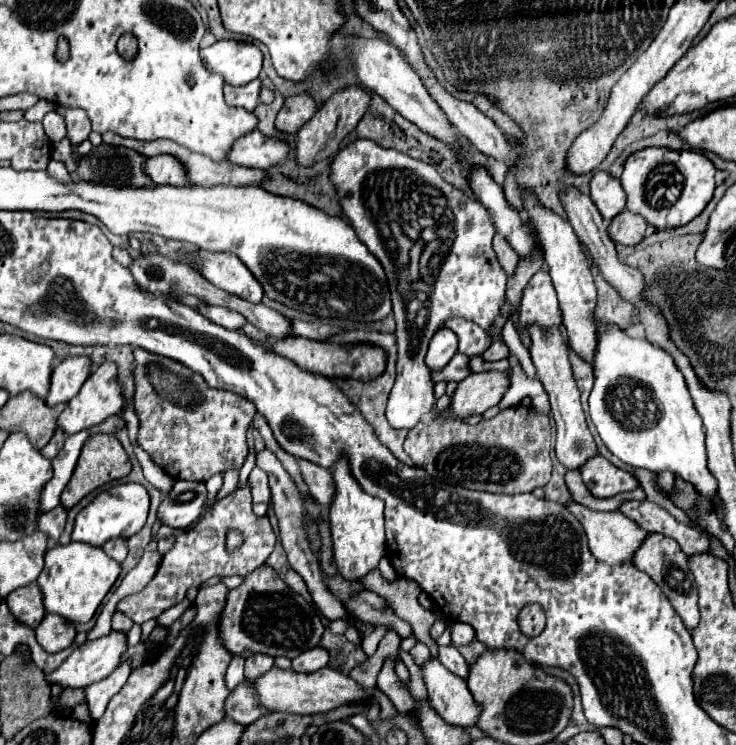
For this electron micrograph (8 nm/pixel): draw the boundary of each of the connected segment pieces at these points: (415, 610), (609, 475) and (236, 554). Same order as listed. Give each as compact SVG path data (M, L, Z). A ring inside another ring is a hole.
M371 570L367 576L359 578L359 584L367 590L377 592L379 596L383 596L385 600L389 600L393 612L411 624L413 634L417 636L417 640L425 642L431 648L431 654L437 654L437 644L435 640L429 636L431 626L435 624L435 620L443 620L439 614L425 610L419 602L419 584L415 580L409 580L405 576L399 576L393 584L389 584L387 580L381 578L379 570Z
M601 454L589 458L581 468L581 478L585 480L587 488L599 496L617 496L621 492L631 492L639 486L639 480L633 478L627 470L621 470L613 466L609 460L605 460Z
M249 486L237 488L231 496L217 502L207 518L203 518L193 530L187 530L177 536L175 546L163 556L157 574L153 580L137 594L125 596L117 610L133 618L137 624L143 624L145 620L157 618L173 604L179 604L187 590L191 586L199 588L201 582L213 578L213 576L245 576L257 566L265 564L271 550L275 548L275 532L271 528L271 522L267 516L255 516L251 508L251 492ZM239 530L243 536L243 544L229 552L227 550L227 532Z

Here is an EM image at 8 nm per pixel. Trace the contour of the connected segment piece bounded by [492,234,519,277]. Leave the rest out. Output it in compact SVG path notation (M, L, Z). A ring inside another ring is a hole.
M496 234L492 242L493 250L495 251L499 263L505 270L508 277L512 276L516 270L519 256L511 248L509 242L500 234Z

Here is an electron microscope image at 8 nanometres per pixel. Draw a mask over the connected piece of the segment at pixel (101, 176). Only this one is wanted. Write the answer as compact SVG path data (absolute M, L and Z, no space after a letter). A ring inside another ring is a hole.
M99 144L93 154L81 156L75 162L75 174L83 182L105 184L113 188L151 188L153 180L145 174L147 158L137 150Z

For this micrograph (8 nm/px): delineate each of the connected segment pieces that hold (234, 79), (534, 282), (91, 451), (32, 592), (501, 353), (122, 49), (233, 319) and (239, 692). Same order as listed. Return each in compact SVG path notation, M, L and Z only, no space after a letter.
M219 40L201 50L201 58L211 72L221 74L233 86L245 86L255 80L263 62L259 48L241 40Z
M537 272L523 290L519 308L519 330L529 332L531 326L553 328L561 322L561 310L549 272Z
M105 434L95 436L95 438L87 440L85 448L81 450L81 456L79 456L79 462L75 466L75 472L73 472L69 484L65 486L63 494L61 494L61 506L65 506L65 510L69 510L81 498L85 498L89 492L93 492L95 488L99 488L99 486L103 486L107 482L119 480L119 478L127 476L129 472L131 472L131 462L129 462L127 452L119 444L119 440L115 436L105 436Z
M35 582L29 584L29 586L23 586L23 588L13 590L7 596L7 606L9 606L11 614L17 616L17 620L21 620L23 624L27 624L33 630L39 626L39 622L45 616L41 590L37 588Z
M495 340L495 342L487 348L487 352L483 352L481 356L483 356L483 360L487 360L487 362L491 362L491 360L503 360L503 358L509 356L509 348L507 348L503 342Z
M131 34L121 36L119 42L117 42L117 52L119 52L127 62L131 62L131 60L137 56L137 40L135 40Z
M201 304L199 306L199 312L209 318L211 322L223 326L223 328L229 328L229 330L241 330L245 324L247 324L247 318L243 314L237 314L237 312L231 312L227 308L221 308L221 306L209 306L209 304Z
M243 682L225 700L225 714L227 718L239 722L239 724L251 724L253 720L267 714L267 708L261 708L257 700L253 700L253 692L249 692L249 686Z

